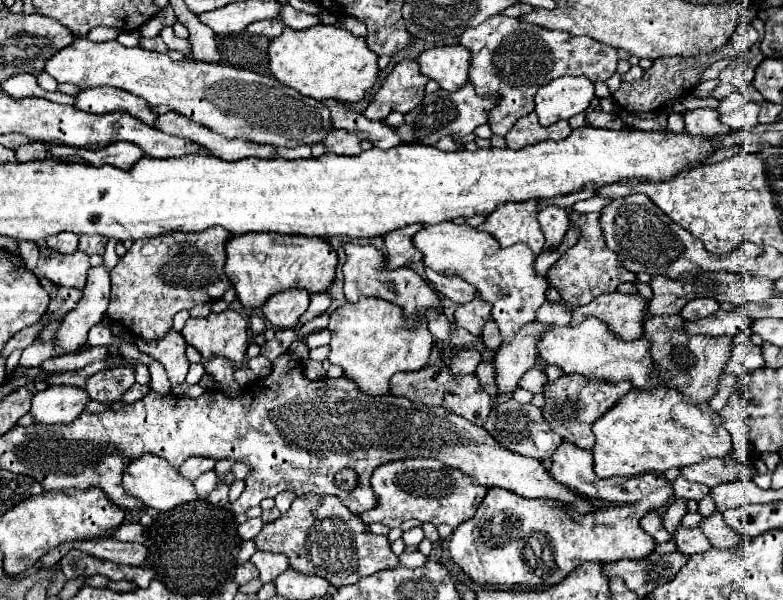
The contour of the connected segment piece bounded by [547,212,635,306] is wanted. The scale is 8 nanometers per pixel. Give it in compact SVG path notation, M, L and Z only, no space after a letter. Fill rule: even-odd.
M571 212L569 220L571 220L571 226L581 232L581 236L577 244L571 246L567 252L563 252L561 258L547 272L547 280L553 288L561 292L561 300L565 300L569 306L581 306L581 304L589 304L589 300L593 300L595 296L615 292L621 282L635 282L635 274L621 268L615 252L607 248L603 240L603 232L597 222L599 212L593 212L593 214Z

